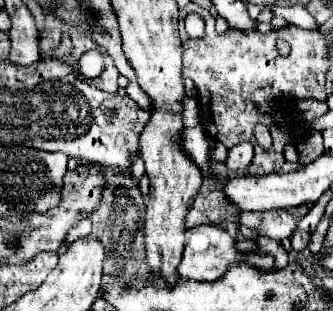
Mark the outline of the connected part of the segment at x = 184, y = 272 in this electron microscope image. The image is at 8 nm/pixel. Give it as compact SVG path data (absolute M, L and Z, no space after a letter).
M201 225L201 227L191 227L185 231L185 251L181 257L181 263L177 267L179 277L189 277L197 281L213 281L219 279L225 273L225 267L237 259L249 261L249 265L259 267L259 269L269 269L273 265L273 257L269 255L255 255L255 253L239 253L235 249L235 239L223 229L215 225Z

